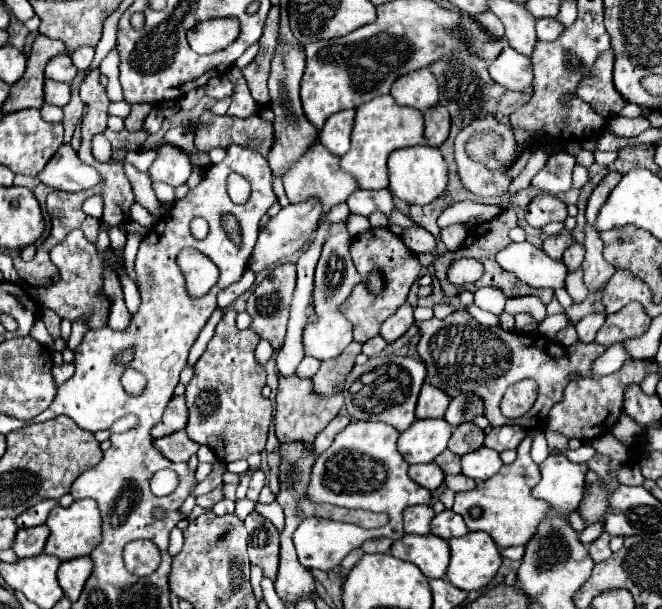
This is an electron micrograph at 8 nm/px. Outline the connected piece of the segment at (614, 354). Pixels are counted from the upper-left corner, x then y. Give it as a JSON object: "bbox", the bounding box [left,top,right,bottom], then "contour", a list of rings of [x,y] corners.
{"bbox":[591,344,629,376],"contour":[[[615,344],[615,346],[607,348],[607,350],[599,356],[599,360],[593,362],[591,372],[593,372],[593,376],[611,374],[611,372],[615,372],[617,368],[621,368],[625,360],[629,360],[629,354],[623,350],[621,344]]]}

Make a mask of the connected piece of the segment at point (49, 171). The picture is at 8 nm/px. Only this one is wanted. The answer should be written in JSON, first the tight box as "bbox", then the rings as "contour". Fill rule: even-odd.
{"bbox":[37,144,101,192],"contour":[[[63,144],[37,176],[45,186],[65,192],[87,190],[101,182],[99,172],[79,160],[71,144]]]}

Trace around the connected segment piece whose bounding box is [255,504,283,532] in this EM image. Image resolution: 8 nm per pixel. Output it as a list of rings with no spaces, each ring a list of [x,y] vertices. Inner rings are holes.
[[[257,504],[255,510],[257,510],[259,514],[263,514],[265,518],[269,518],[279,532],[283,532],[283,508],[281,508],[279,504],[271,504],[271,506]]]

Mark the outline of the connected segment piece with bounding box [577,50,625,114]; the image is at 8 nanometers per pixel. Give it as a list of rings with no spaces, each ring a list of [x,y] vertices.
[[[605,50],[593,64],[591,74],[577,86],[577,96],[585,100],[597,114],[601,114],[601,102],[609,98],[617,98],[625,102],[623,96],[613,86],[613,50]]]

